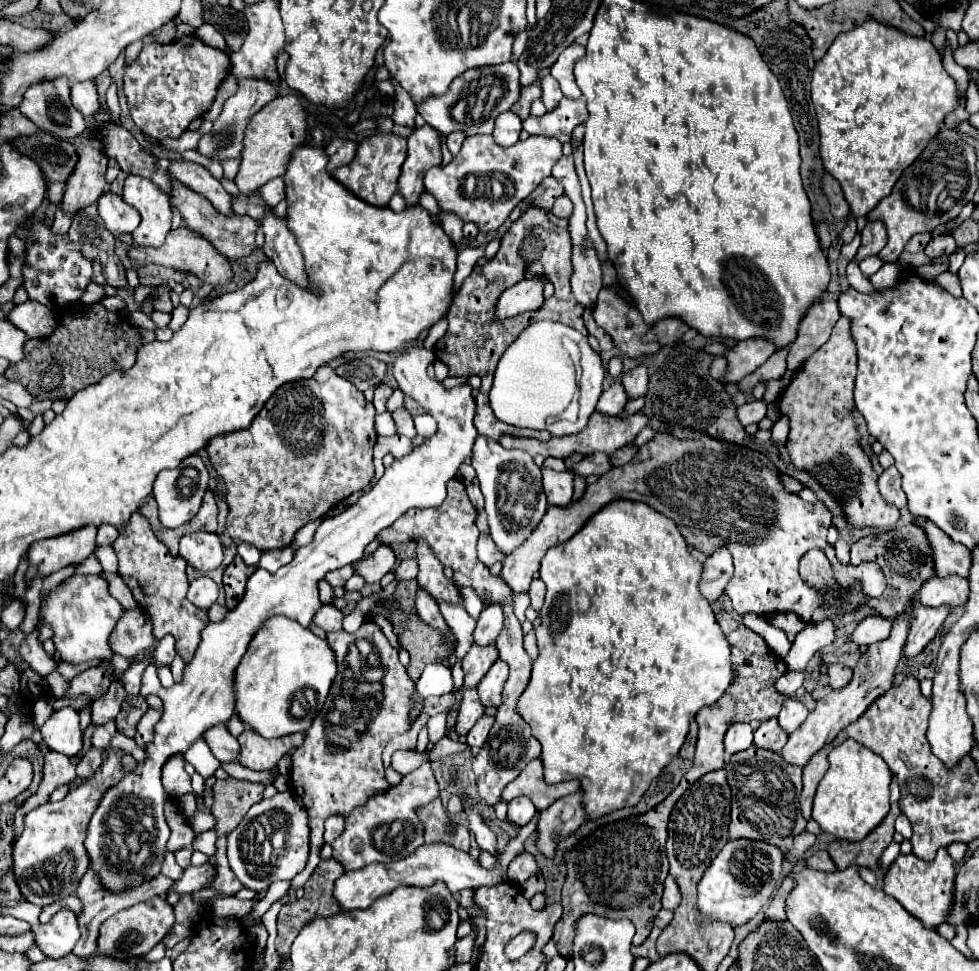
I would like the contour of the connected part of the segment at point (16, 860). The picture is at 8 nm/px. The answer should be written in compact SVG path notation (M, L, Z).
M109 750L101 768L79 788L71 790L59 802L37 806L25 816L25 830L13 846L13 866L19 890L27 902L45 906L77 892L77 886L89 868L89 856L83 846L87 824L101 796L123 778L121 756L121 750Z

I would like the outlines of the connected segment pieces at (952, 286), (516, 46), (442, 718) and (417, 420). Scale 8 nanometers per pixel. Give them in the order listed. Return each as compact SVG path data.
M943 272L943 274L935 276L931 282L933 282L933 284L937 284L937 286L941 286L941 288L945 288L949 294L953 294L953 296L957 296L957 298L961 298L961 296L963 296L963 294L961 294L961 284L959 284L957 274Z
M526 30L520 32L519 34L517 34L517 36L515 36L512 48L512 60L514 59L514 61L517 61L517 59L521 56L526 48L528 39L529 35Z
M437 714L431 716L429 724L427 724L428 737L433 744L439 742L441 738L445 738L445 730L447 730L447 714Z
M422 414L414 418L415 428L417 433L426 438L432 436L437 432L437 423L435 419L429 414Z

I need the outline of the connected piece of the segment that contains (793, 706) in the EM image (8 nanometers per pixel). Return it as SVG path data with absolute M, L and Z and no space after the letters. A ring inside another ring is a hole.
M785 698L783 708L779 712L779 720L781 720L781 726L785 732L791 734L793 730L797 730L805 722L807 716L809 716L809 708L801 700Z

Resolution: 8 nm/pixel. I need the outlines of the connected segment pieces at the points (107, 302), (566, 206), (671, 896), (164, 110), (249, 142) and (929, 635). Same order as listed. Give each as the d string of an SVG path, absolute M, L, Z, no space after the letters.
M103 296L99 302L101 302L107 310L111 310L111 312L125 310L125 302L123 302L119 296Z
M563 194L563 196L559 196L559 198L555 200L555 206L551 208L551 212L553 212L555 216L559 216L559 218L569 218L569 216L573 214L573 202Z
M671 876L665 880L665 892L663 892L661 904L663 908L669 908L669 910L675 910L681 904L681 890L677 888L677 882Z
M183 36L163 46L149 42L139 58L125 66L125 96L133 122L151 138L179 138L191 120L203 116L219 90L219 84L229 74L229 56L221 50L205 46L195 36Z
M297 94L277 96L267 106L263 106L261 112L257 112L253 116L253 120L247 126L247 132L245 132L245 150L243 150L239 174L235 178L235 184L243 192L259 190L271 178L277 178L277 176L285 174L293 152L299 146L305 144L307 116L309 116L309 112L301 106L301 100L299 100Z
M919 604L913 614L915 614L913 630L909 632L909 642L905 644L905 656L909 656L909 658L917 656L935 638L939 626L943 624L943 620L949 614L949 606L931 608L931 606Z

